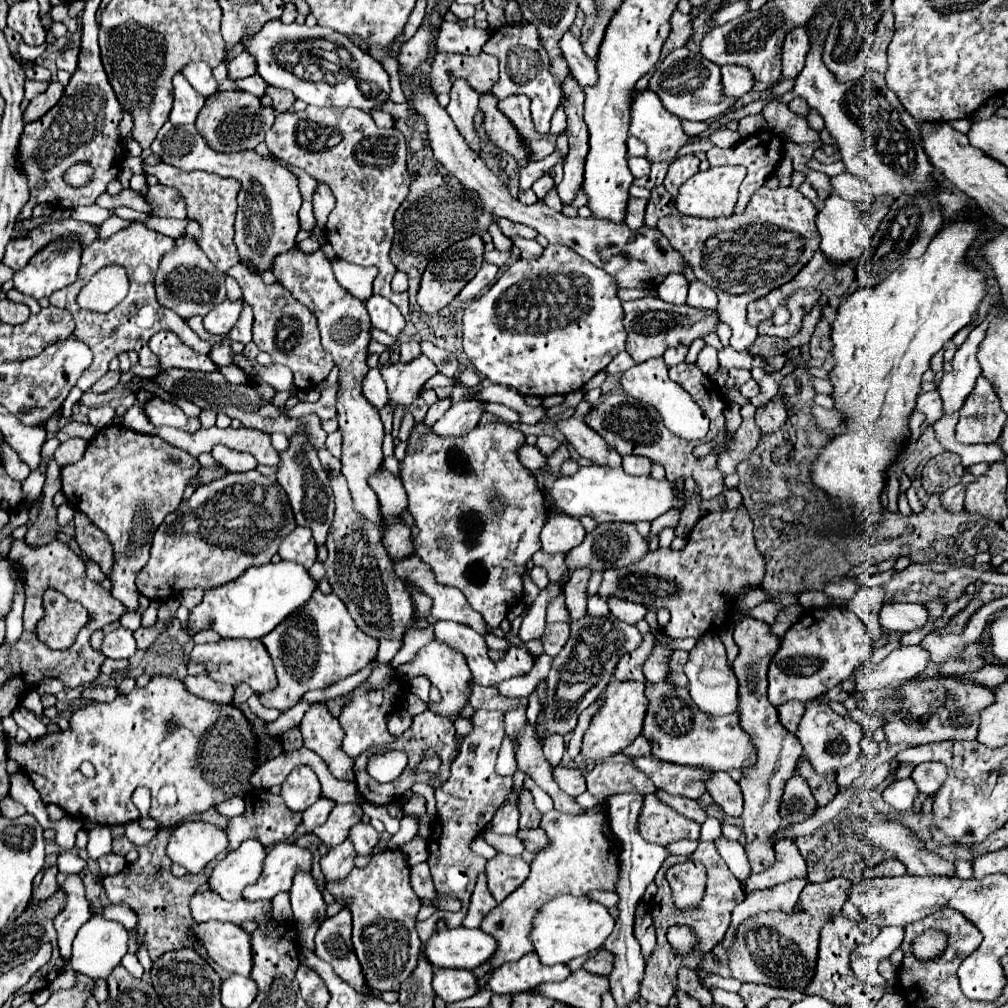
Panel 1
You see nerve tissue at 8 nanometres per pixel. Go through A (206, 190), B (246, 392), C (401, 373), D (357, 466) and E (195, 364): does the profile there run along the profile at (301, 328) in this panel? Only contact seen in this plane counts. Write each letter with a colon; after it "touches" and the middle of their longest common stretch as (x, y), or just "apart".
A: touches (231, 267)
B: apart
C: apart
D: touches (313, 315)
E: apart

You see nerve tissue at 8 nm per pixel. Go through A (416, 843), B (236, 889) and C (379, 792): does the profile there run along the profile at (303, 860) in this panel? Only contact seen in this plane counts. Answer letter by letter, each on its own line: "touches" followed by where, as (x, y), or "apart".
A: apart
B: touches (259, 876)
C: apart

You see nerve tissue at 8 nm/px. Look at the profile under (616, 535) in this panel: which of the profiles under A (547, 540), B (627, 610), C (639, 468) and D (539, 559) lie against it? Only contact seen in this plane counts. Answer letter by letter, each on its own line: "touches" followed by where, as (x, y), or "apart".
A: touches (576, 545)
B: apart
C: apart
D: touches (565, 565)

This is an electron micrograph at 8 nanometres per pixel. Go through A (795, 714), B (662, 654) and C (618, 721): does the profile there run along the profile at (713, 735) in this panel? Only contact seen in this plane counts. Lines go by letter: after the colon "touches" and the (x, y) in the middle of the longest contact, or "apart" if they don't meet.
A: apart
B: touches (657, 682)
C: touches (646, 707)

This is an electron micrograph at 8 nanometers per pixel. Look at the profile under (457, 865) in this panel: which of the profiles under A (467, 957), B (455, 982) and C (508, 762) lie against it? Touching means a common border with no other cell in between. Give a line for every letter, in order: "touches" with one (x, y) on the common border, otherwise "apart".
A: touches (445, 925)
B: apart
C: touches (496, 761)

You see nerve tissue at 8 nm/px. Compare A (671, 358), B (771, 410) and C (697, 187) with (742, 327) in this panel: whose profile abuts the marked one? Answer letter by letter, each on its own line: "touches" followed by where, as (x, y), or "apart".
A: apart
B: apart
C: touches (703, 217)

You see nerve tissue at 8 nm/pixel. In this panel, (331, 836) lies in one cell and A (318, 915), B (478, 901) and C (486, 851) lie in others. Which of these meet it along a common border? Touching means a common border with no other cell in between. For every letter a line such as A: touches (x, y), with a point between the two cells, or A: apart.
A: apart
B: apart
C: apart

